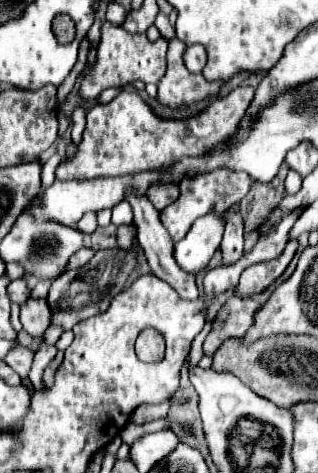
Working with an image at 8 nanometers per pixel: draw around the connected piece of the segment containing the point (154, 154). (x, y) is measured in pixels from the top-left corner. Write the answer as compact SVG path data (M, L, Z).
M236 87L226 97L214 99L206 109L188 119L162 119L136 91L122 91L110 105L94 105L88 111L84 137L76 157L62 161L56 179L94 179L100 175L126 175L144 169L160 169L180 157L198 157L222 143L244 117L254 97L252 87Z

